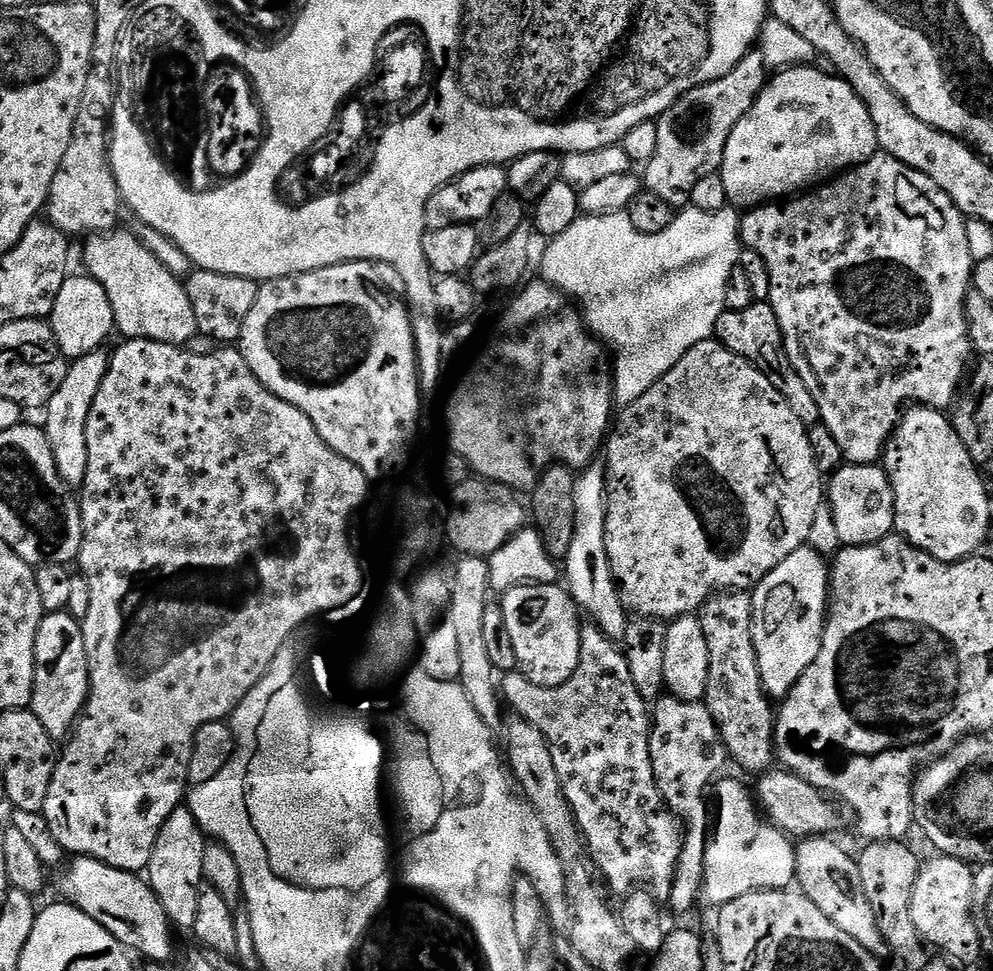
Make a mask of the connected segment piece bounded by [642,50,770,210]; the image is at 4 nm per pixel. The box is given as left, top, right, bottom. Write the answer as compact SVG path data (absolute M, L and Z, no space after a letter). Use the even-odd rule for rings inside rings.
M758 50L747 52L722 78L692 88L680 96L656 120L658 150L642 168L642 184L658 198L666 198L680 210L692 199L692 191L701 178L715 176L722 166L726 142L738 122L754 106L761 90L770 79L770 70Z

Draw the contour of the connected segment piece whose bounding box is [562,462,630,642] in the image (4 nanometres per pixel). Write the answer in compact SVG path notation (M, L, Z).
M593 462L577 475L574 486L574 542L570 542L570 554L562 562L562 576L566 581L566 587L576 602L576 607L588 612L591 623L598 627L617 642L623 641L628 629L629 613L624 607L620 597L620 588L616 585L614 574L610 570L610 562L606 554L606 506L608 505L608 478L603 463Z

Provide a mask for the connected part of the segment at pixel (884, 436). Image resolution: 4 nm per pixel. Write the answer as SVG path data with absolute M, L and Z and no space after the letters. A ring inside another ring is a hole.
M877 151L866 162L839 173L835 178L795 198L788 198L783 202L765 202L758 208L747 209L740 218L740 243L744 248L762 254L766 270L770 270L767 303L771 304L778 318L790 366L798 370L798 378L806 382L806 390L814 394L814 402L818 402L820 411L820 423L826 426L826 430L830 430L830 434L834 434L847 463L876 464L883 457L888 440L896 431L902 413L909 406L920 405L941 410L953 407L970 368L968 359L973 359L974 356L972 343L968 340L964 313L964 303L972 288L974 261L970 254L970 242L966 238L965 216L956 209L954 202L950 202L948 195L939 186L926 178L926 174L918 174L918 170L898 162L898 158Z

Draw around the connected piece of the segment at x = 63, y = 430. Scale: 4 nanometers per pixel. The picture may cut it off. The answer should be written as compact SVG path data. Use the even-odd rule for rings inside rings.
M97 350L78 357L68 365L66 378L54 390L54 394L42 409L44 421L42 427L46 438L50 442L50 450L54 454L54 462L62 482L68 485L69 489L79 489L84 483L86 472L86 418L90 412L90 406L94 400L94 394L98 392L98 386L108 369L109 353L104 350Z

